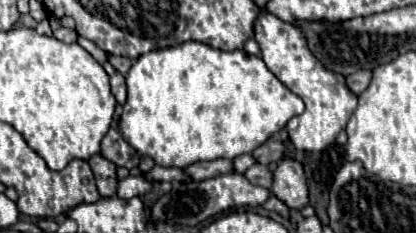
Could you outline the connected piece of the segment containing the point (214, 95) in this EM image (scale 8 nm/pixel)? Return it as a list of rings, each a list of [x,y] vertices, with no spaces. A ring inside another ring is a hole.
[[[183,42],[175,48],[147,52],[131,66],[127,74],[127,102],[123,104],[117,130],[139,154],[153,158],[155,164],[187,168],[201,160],[233,160],[235,156],[251,154],[303,110],[303,100],[277,80],[259,56],[243,50],[221,52],[201,42]]]

